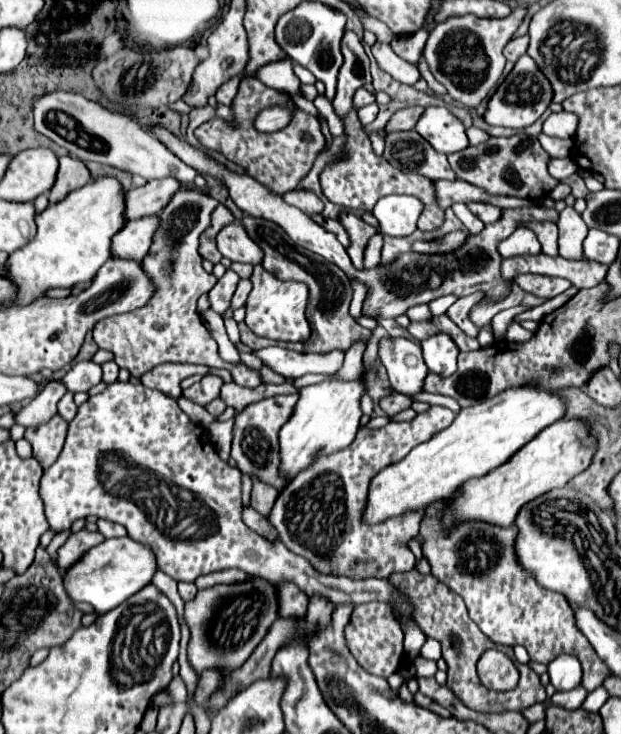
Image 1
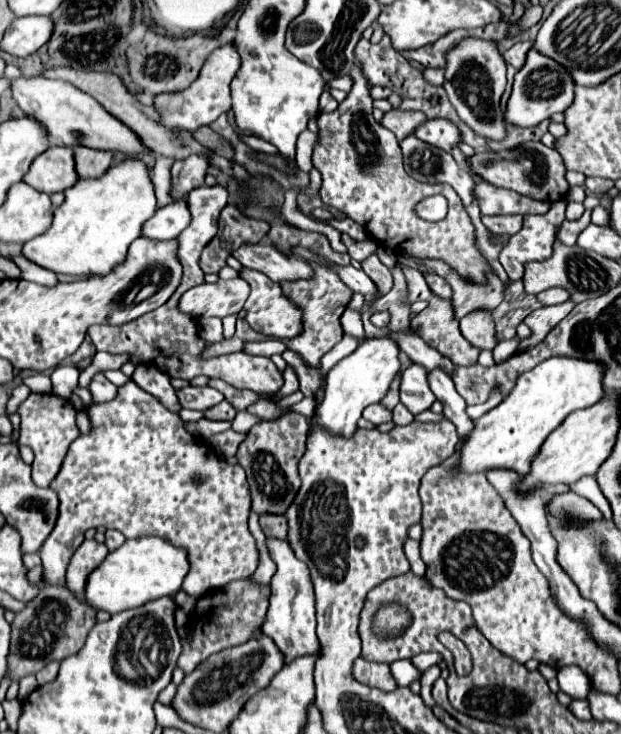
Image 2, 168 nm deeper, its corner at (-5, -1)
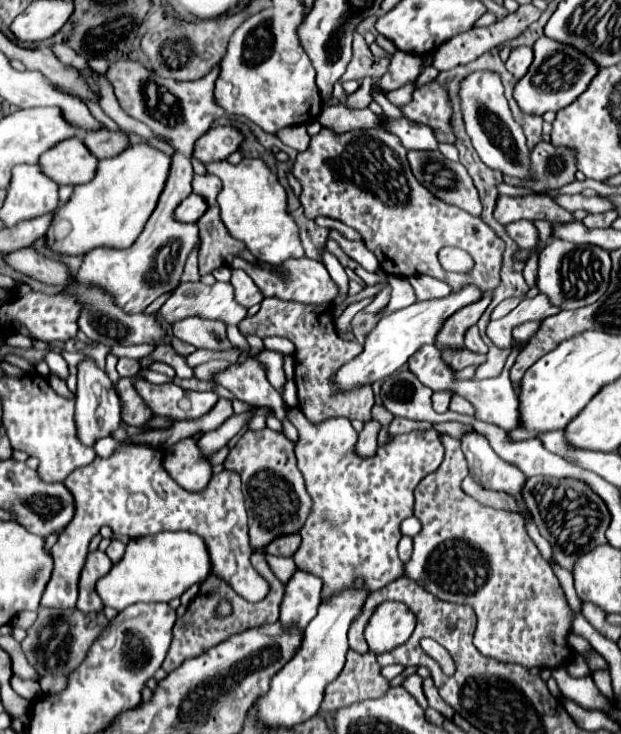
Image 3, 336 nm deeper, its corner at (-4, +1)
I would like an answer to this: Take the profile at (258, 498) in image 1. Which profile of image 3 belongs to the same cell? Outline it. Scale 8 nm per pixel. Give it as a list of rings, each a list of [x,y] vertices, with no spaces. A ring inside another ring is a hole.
[[[288,534],[288,536],[280,536],[280,540],[274,540],[270,546],[266,546],[266,552],[274,556],[292,556],[298,544],[300,544],[300,536]]]

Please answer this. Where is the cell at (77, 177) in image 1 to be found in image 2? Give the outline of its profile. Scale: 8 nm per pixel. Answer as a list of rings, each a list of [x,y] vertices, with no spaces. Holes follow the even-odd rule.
[[[85,146],[75,148],[75,162],[79,178],[99,178],[111,166],[113,154],[103,150],[87,150]]]

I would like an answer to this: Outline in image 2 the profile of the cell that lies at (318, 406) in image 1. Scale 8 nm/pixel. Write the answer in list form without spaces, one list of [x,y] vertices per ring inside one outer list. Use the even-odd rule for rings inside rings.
[[[389,334],[365,338],[353,354],[343,358],[337,366],[333,366],[327,374],[327,386],[325,386],[325,398],[315,408],[315,422],[333,434],[351,436],[357,430],[357,420],[361,418],[361,412],[369,406],[379,402],[393,382],[395,374],[399,372],[399,344]]]

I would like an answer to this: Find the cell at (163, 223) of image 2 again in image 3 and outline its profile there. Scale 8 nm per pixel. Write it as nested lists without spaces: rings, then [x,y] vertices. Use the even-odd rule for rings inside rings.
[[[190,194],[184,202],[180,202],[178,204],[178,208],[174,210],[174,218],[178,220],[178,222],[196,222],[200,216],[202,216],[202,212],[206,212],[206,202],[200,198],[200,196],[194,196],[194,194]]]

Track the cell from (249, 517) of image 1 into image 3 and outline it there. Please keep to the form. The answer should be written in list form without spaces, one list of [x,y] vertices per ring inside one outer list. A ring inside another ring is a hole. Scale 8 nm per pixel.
[[[296,568],[286,584],[286,592],[280,604],[280,624],[286,630],[304,630],[316,616],[316,610],[322,602],[320,590],[322,580],[310,576],[310,572]]]

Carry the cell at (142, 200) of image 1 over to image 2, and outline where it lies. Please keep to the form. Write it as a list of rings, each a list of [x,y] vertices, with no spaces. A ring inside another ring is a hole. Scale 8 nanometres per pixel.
[[[191,154],[173,164],[173,194],[183,198],[189,190],[203,186],[203,178],[209,168],[209,156]]]

